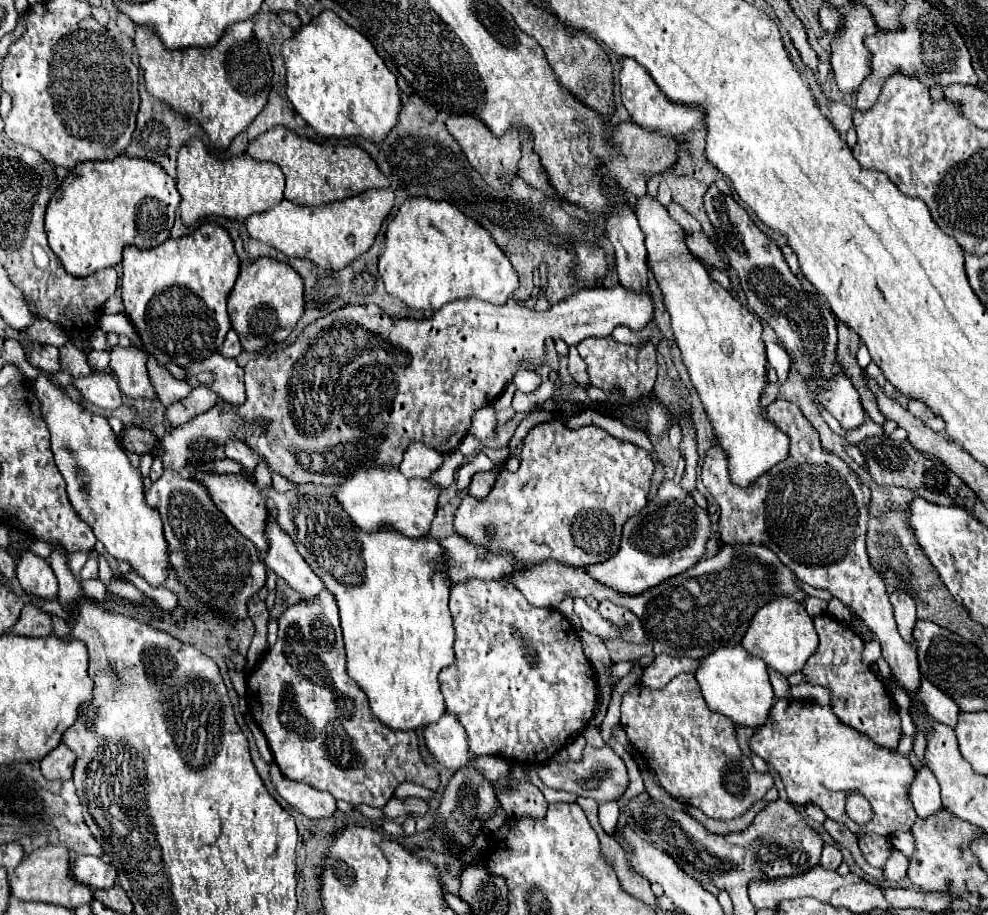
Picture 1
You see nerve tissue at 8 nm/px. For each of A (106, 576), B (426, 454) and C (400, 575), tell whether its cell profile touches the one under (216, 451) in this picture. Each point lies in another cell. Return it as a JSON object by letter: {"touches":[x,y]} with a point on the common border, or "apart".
{"A":"apart","B":{"touches":[421,443]},"C":{"touches":[315,483]}}

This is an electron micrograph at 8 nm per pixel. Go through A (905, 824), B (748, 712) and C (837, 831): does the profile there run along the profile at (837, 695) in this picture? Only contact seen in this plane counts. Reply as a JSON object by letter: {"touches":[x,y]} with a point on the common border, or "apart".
{"A":{"touches":[858,731]},"B":"apart","C":"apart"}

